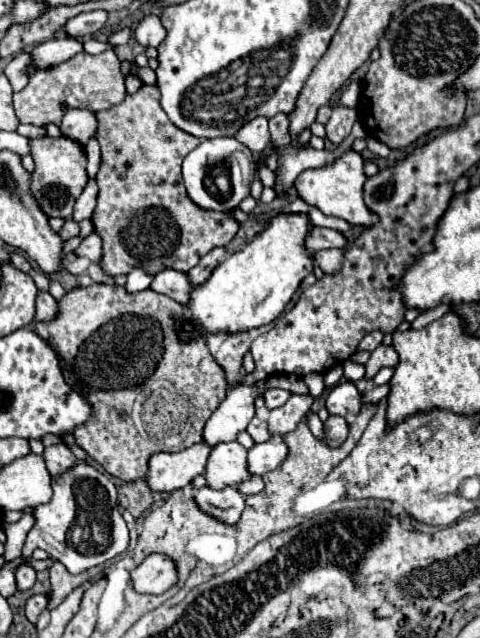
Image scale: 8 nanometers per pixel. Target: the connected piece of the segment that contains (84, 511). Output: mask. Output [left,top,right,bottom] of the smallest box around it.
[27,463,129,575]

